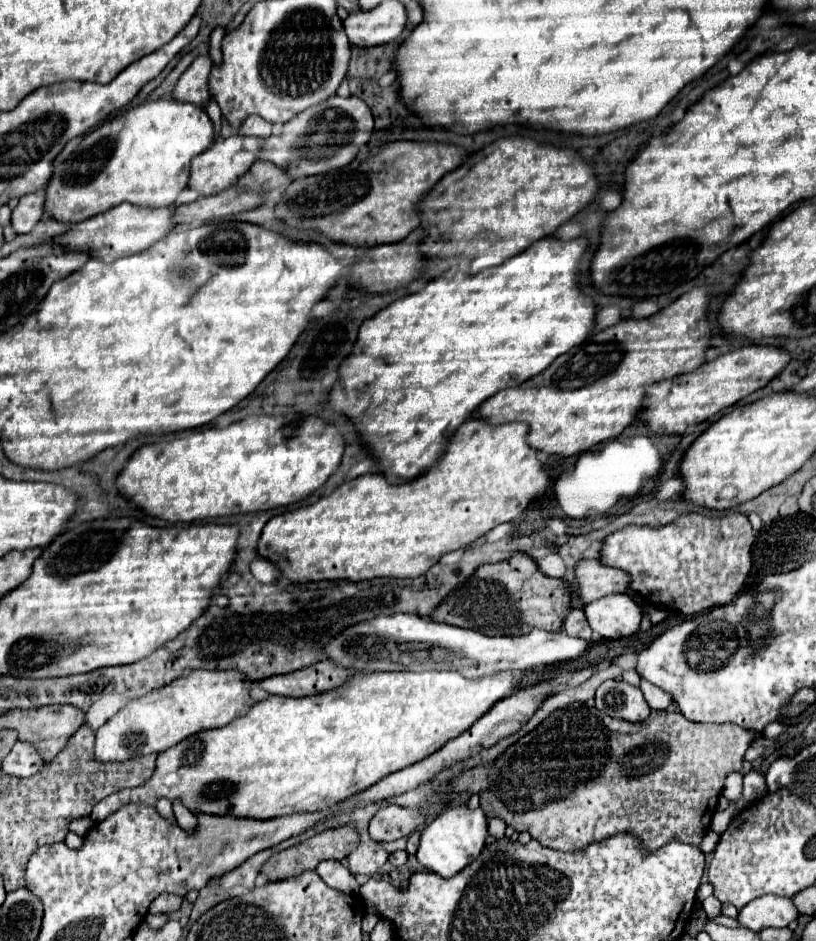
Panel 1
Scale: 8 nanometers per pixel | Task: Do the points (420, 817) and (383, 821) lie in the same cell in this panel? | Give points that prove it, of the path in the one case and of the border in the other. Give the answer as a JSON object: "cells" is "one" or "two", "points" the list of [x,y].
{"cells":"one","points":[[402,820]]}

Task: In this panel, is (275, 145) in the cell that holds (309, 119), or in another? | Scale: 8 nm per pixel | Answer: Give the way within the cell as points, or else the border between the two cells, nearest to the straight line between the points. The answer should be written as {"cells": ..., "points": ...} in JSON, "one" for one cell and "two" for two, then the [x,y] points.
{"cells":"one","points":[[292,134]]}

